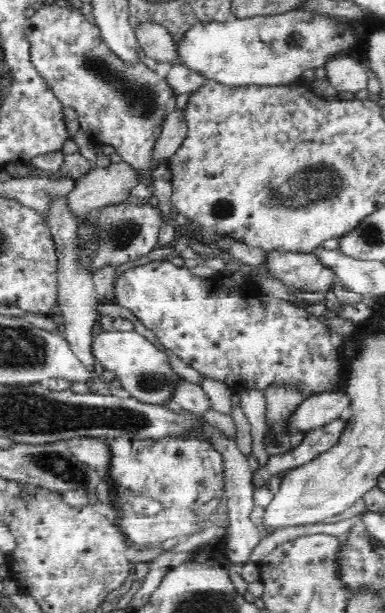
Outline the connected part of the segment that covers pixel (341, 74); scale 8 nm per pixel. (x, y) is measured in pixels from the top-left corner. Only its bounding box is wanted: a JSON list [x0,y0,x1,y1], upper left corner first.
[324,55,367,93]

